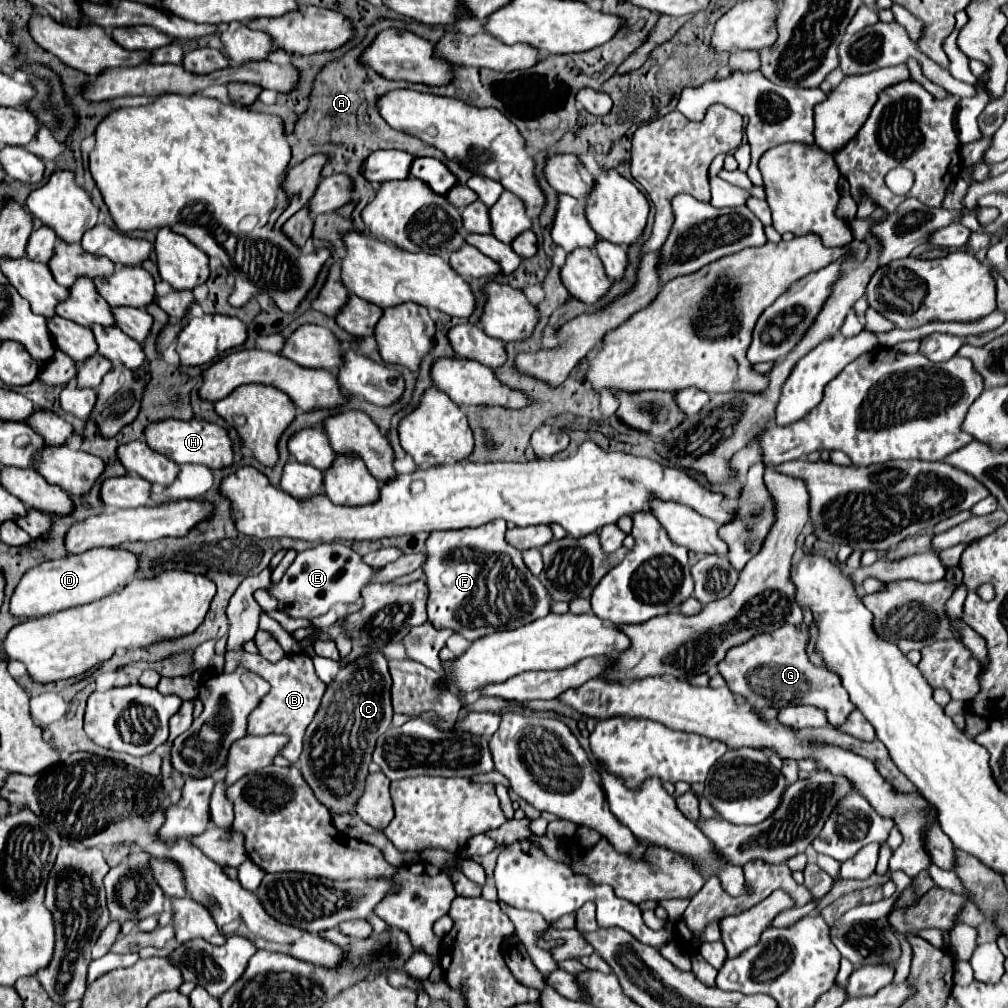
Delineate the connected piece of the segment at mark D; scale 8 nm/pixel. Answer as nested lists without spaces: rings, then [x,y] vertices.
[[[93,548],[77,556],[67,556],[59,560],[43,562],[31,568],[15,588],[11,596],[11,614],[37,618],[45,614],[55,614],[73,606],[89,604],[105,598],[125,586],[139,566],[139,558],[127,550],[119,548]]]

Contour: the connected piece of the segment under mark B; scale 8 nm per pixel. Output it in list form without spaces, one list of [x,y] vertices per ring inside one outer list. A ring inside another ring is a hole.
[[[301,652],[301,654],[287,654],[283,660],[279,662],[269,662],[259,654],[225,654],[225,670],[233,670],[235,666],[245,664],[247,670],[259,674],[261,678],[265,678],[271,684],[271,692],[267,694],[267,698],[263,698],[263,702],[257,706],[257,710],[253,710],[251,718],[249,718],[249,734],[253,736],[265,736],[265,734],[287,734],[291,738],[291,742],[287,744],[287,750],[283,750],[283,756],[291,762],[297,762],[303,750],[303,736],[307,726],[311,724],[321,698],[327,690],[327,684],[319,680],[319,676],[315,674],[313,668],[313,660]]]

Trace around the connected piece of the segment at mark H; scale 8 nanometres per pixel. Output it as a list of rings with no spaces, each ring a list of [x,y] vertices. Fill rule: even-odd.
[[[205,420],[155,422],[155,426],[147,430],[145,440],[155,452],[171,458],[177,464],[203,464],[207,468],[227,468],[233,464],[233,442],[227,430]]]

